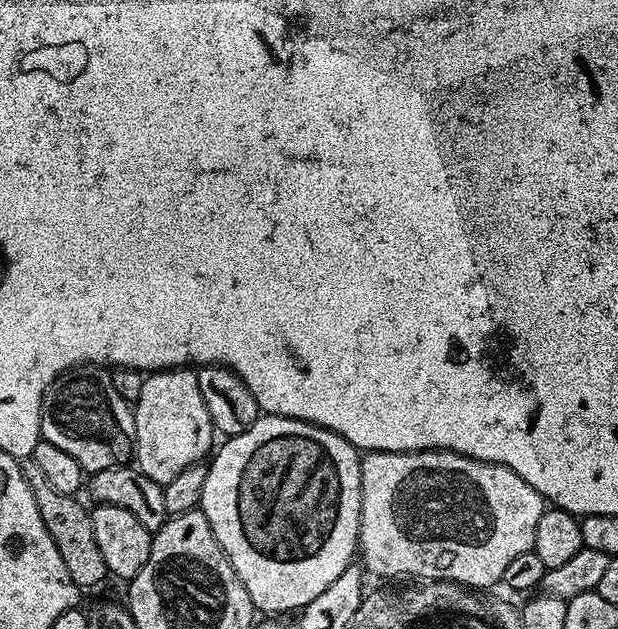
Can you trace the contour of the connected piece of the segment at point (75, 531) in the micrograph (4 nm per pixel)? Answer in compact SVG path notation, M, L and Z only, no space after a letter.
M26 458L20 462L20 471L30 484L30 492L34 492L34 504L38 504L38 512L42 516L42 524L46 524L46 532L54 540L58 553L62 556L62 564L66 564L66 572L70 572L70 580L74 580L77 588L96 586L103 578L109 577L106 560L102 560L102 552L98 548L98 540L94 540L94 524L89 507L84 507L79 497L66 496L54 489L46 480L42 468L34 459Z

